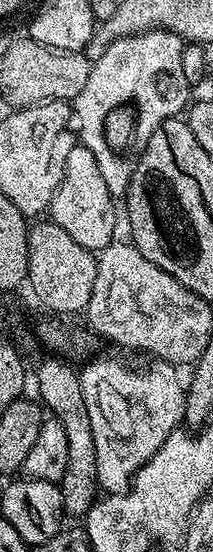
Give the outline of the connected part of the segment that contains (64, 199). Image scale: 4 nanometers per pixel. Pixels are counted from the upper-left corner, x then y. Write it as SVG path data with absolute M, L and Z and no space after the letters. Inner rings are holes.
M74 143L71 155L67 155L63 179L48 207L48 216L56 225L63 227L63 231L67 231L67 235L71 235L79 247L100 251L115 239L116 233L113 232L117 229L117 209L113 205L116 205L115 199L103 181L99 163L95 163L95 155L91 155L85 145Z

